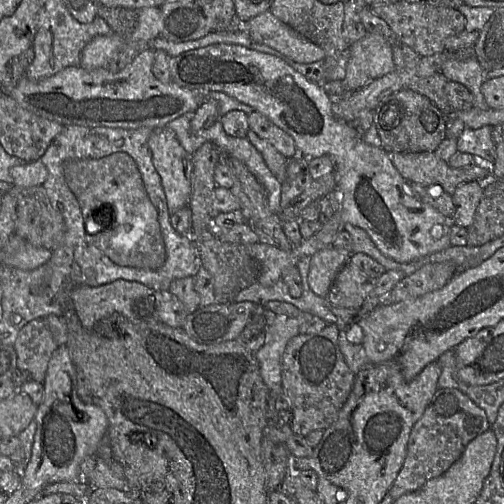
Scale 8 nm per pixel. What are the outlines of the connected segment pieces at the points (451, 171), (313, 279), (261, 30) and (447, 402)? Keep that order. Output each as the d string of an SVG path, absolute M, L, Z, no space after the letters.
M434 152L389 154L393 165L407 182L425 187L439 185L451 195L455 188L463 183L484 183L487 177L493 176L492 165L482 162L463 168L453 168Z
M329 246L311 256L308 284L320 297L326 297L338 272L351 257L350 252Z
M267 10L245 23L244 29L257 43L269 46L295 62L323 61L324 50Z
M438 388L412 428L406 458L387 494L396 500L421 488L428 480L444 474L462 456L469 442L489 428L485 411L467 395L455 388Z

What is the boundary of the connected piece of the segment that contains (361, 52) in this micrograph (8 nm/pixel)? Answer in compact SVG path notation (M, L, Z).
M367 33L350 47L343 83L353 92L395 68L392 45L380 33Z

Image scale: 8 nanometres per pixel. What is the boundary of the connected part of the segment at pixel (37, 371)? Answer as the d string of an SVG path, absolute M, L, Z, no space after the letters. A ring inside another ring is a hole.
M45 318L27 323L20 330L14 347L17 353L17 368L27 371L31 379L44 383L48 363L59 347Z

